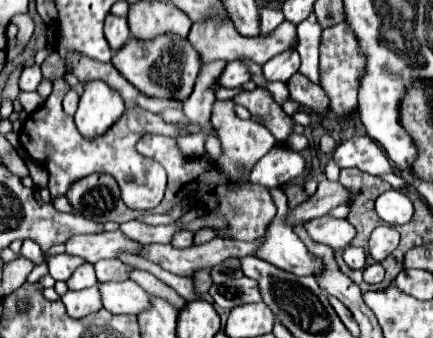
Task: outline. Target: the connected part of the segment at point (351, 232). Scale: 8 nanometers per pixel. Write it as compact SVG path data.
M321 216L305 224L309 236L315 242L327 244L331 248L345 248L355 236L355 228L347 220L337 220L331 216Z

